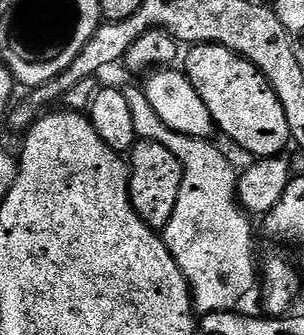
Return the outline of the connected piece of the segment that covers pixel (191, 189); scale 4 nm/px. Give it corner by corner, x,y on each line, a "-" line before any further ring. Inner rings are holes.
126,87
124,92
138,137
166,146
181,161
180,197
172,219
162,230
162,238
191,285
195,310
201,316
237,310
238,303
253,287
255,290
258,283
258,269
256,265
254,267
253,220
237,199
237,168
234,169
225,153
209,138
186,136
165,127
152,110
143,88

